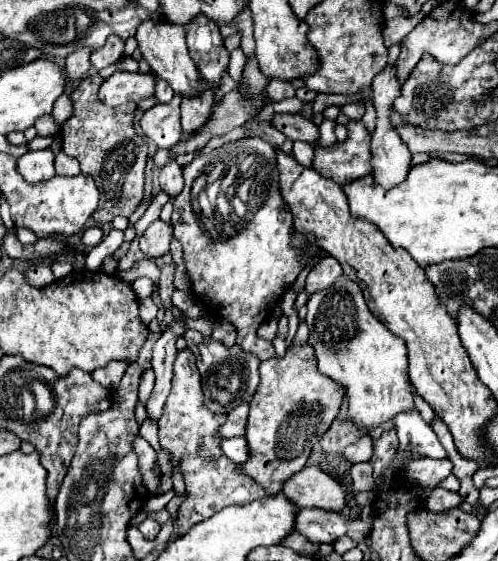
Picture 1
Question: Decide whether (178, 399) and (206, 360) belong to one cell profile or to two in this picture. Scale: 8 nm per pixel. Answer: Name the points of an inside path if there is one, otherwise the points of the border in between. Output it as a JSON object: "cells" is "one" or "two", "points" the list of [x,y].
{"cells":"two","points":[[189,348],[195,355],[196,365],[201,375],[205,406],[214,413],[227,414]]}

